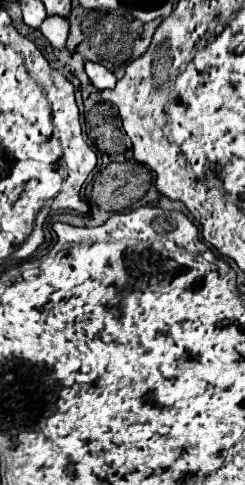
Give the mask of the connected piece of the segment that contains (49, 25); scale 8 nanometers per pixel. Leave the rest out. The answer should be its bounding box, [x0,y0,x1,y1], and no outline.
[41,16,69,50]

